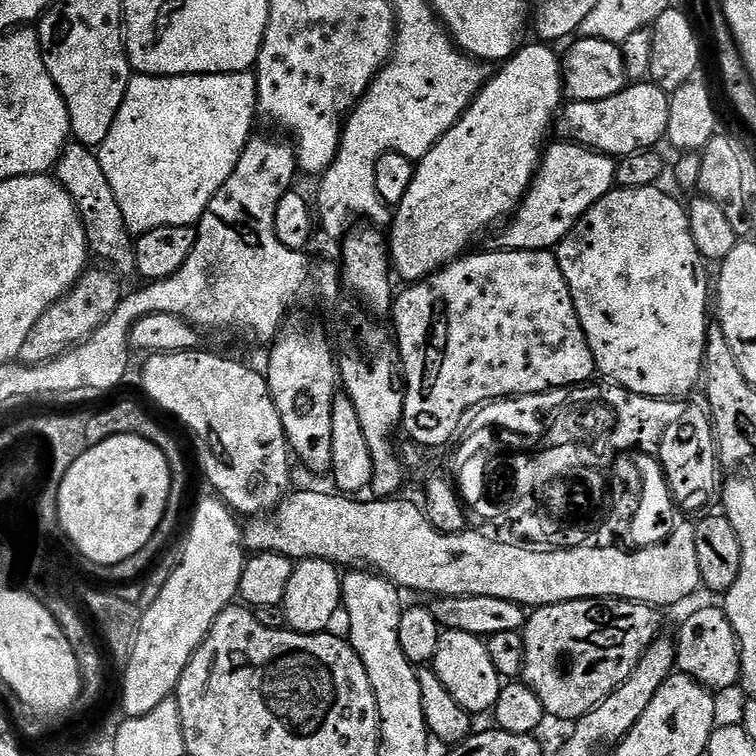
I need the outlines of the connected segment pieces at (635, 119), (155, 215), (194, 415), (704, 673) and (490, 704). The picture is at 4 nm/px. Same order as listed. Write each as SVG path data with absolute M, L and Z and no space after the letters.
M632 82L627 88L618 94L601 100L572 100L563 105L558 119L554 124L554 132L557 137L573 144L581 144L592 152L601 152L603 156L619 158L647 152L657 147L659 140L663 141L668 134L668 123L670 122L670 96L660 87L651 82Z
M255 71L223 72L222 74L206 74L205 76L146 76L136 74L129 79L126 86L126 98L122 98L122 106L118 110L118 118L114 118L114 126L110 126L110 134L106 134L106 142L98 149L102 174L106 174L106 182L110 182L110 190L114 190L114 198L118 198L118 206L122 209L122 218L126 218L126 230L133 237L146 234L150 230L158 230L162 226L186 226L199 224L204 211L210 206L210 198L218 194L218 190L234 174L234 166L238 166L238 158L242 150L253 139L252 123L258 120L256 103L258 102L258 82Z
M200 351L149 355L144 364L144 392L158 407L177 416L196 435L200 468L204 471L205 478L216 487L215 495L219 499L244 518L271 513L289 495L288 483L292 480L294 460L290 455L288 436L272 401L265 373L255 372L236 360Z
M723 607L700 608L684 620L680 633L674 636L676 645L676 668L694 678L713 693L721 694L727 688L740 684L740 647L730 626L730 618Z
M441 631L436 657L432 659L430 666L438 674L438 678L442 678L442 686L450 690L450 698L454 698L454 702L458 702L458 706L462 706L467 712L491 713L495 709L502 677L498 670L494 670L490 650L481 637L465 632Z

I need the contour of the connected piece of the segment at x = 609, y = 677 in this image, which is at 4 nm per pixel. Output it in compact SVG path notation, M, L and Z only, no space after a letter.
M597 598L594 600L567 600L561 604L541 604L535 609L536 612L527 617L526 623L522 629L524 638L524 674L523 683L528 685L530 690L534 690L534 694L538 694L538 702L542 702L545 713L549 717L557 716L560 720L569 720L575 722L582 719L590 710L597 708L607 696L613 696L619 688L626 682L626 678L632 676L632 672L638 666L640 659L646 654L646 650L651 646L653 640L661 635L660 632L660 616L653 605L650 604L634 604L630 600L617 600L615 598Z

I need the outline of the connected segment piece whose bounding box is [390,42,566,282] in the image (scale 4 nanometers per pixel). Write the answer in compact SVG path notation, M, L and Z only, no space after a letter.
M544 42L535 43L525 43L516 51L514 56L511 56L511 58L499 65L500 73L497 76L489 75L487 77L484 89L476 95L474 102L462 114L462 118L458 123L450 126L450 130L446 130L446 134L442 134L442 138L430 150L430 154L423 156L416 164L416 173L410 182L410 190L406 190L406 198L402 198L402 202L395 205L394 215L390 225L390 263L395 275L399 279L401 276L404 282L425 280L427 276L434 275L434 273L439 272L447 264L453 264L454 261L460 259L461 256L465 255L473 247L471 244L491 224L498 223L497 225L499 225L505 218L511 217L516 209L520 207L520 203L523 202L524 195L528 193L528 187L531 186L533 178L536 177L536 170L540 167L540 157L545 151L546 141L549 139L549 137L547 138L548 132L550 136L550 129L553 127L554 121L557 119L558 113L561 111L562 105L566 100L564 69L562 67L561 57L558 55L558 52L556 56L555 50L552 49L555 47L549 46Z

